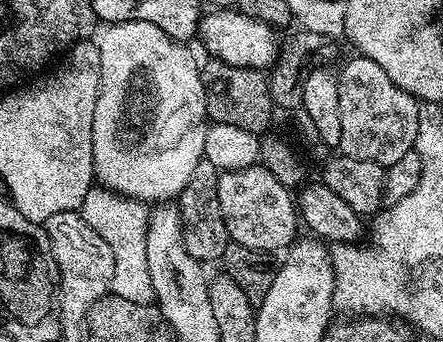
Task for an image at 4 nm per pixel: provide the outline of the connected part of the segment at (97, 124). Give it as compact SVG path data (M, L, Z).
M114 22L96 39L101 65L99 100L95 100L93 121L93 172L108 190L140 198L146 204L161 204L183 192L191 172L205 157L203 140L207 129L202 67L197 66L190 48L176 42L163 28L146 22Z

